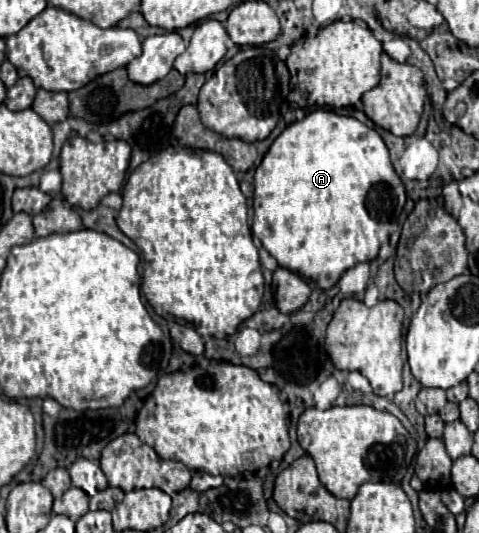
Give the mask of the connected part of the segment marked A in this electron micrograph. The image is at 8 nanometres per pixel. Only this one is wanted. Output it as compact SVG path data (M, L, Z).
M318 108L310 115L306 115L302 121L296 121L292 125L288 125L278 137L276 141L272 143L272 147L268 149L268 153L264 155L262 163L258 165L258 169L255 169L254 175L254 193L253 193L253 209L251 219L251 230L254 237L260 239L262 247L278 261L280 267L286 267L290 269L292 273L296 273L298 277L302 279L308 279L312 283L316 283L320 289L330 289L334 285L334 281L340 279L340 275L344 271L348 271L350 267L358 265L358 263L370 263L374 261L379 255L380 248L384 243L390 243L390 237L393 234L393 224L386 221L392 221L396 219L400 213L402 213L402 207L406 203L406 193L404 193L404 183L400 181L400 177L396 175L392 163L390 163L390 157L388 157L388 149L382 141L382 137L374 131L374 129L368 129L364 123L360 123L358 119L354 117L342 117L334 113L332 110Z

